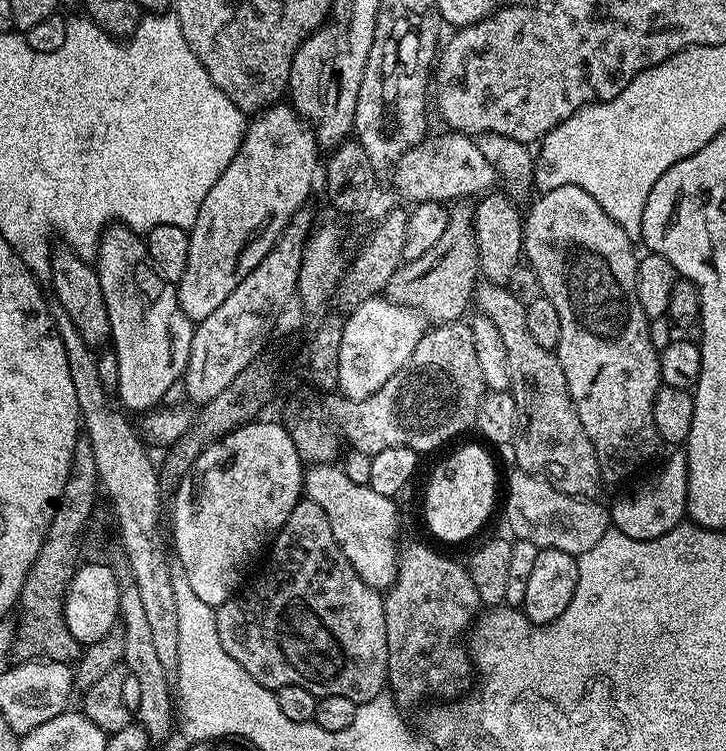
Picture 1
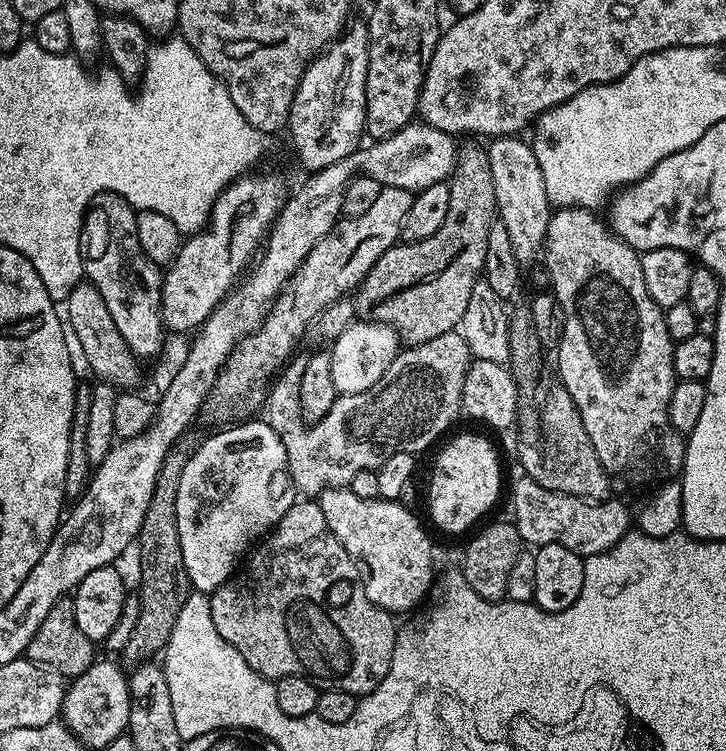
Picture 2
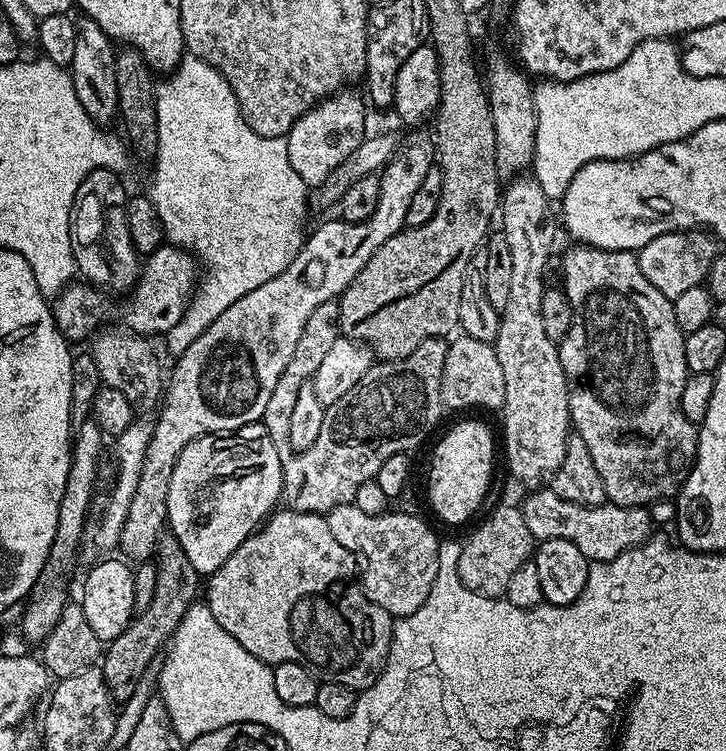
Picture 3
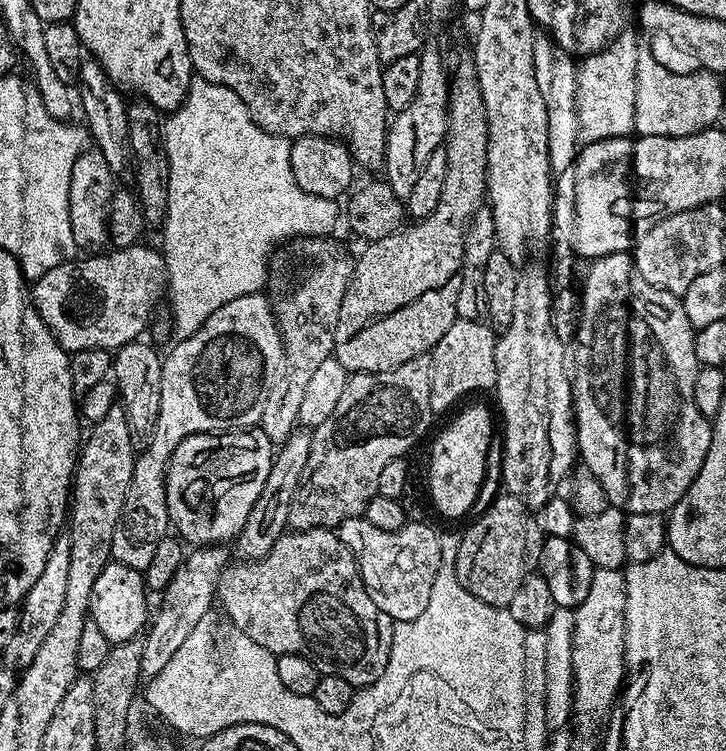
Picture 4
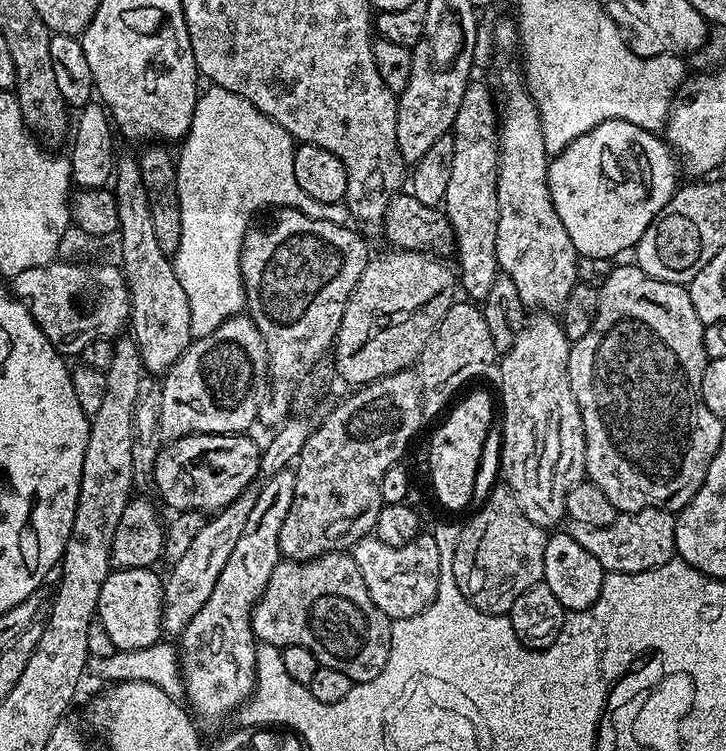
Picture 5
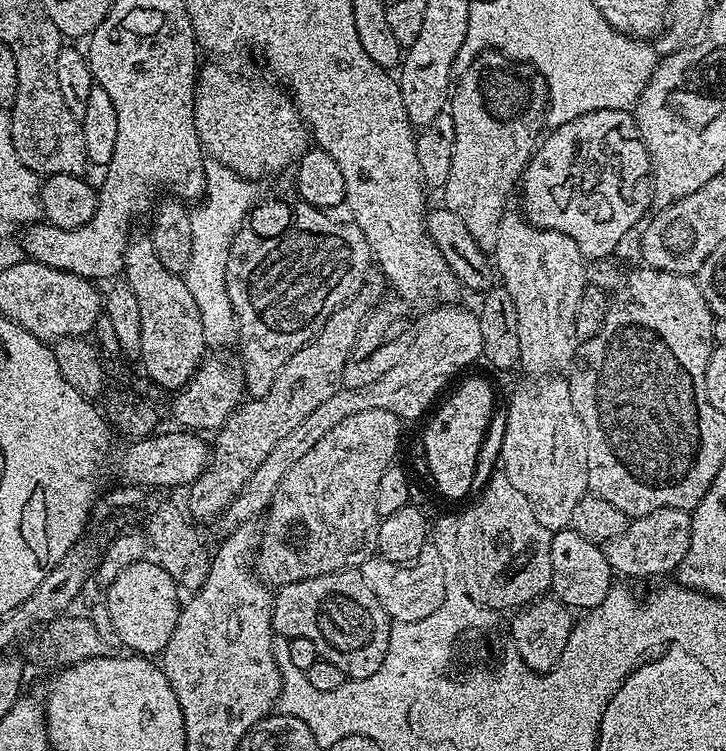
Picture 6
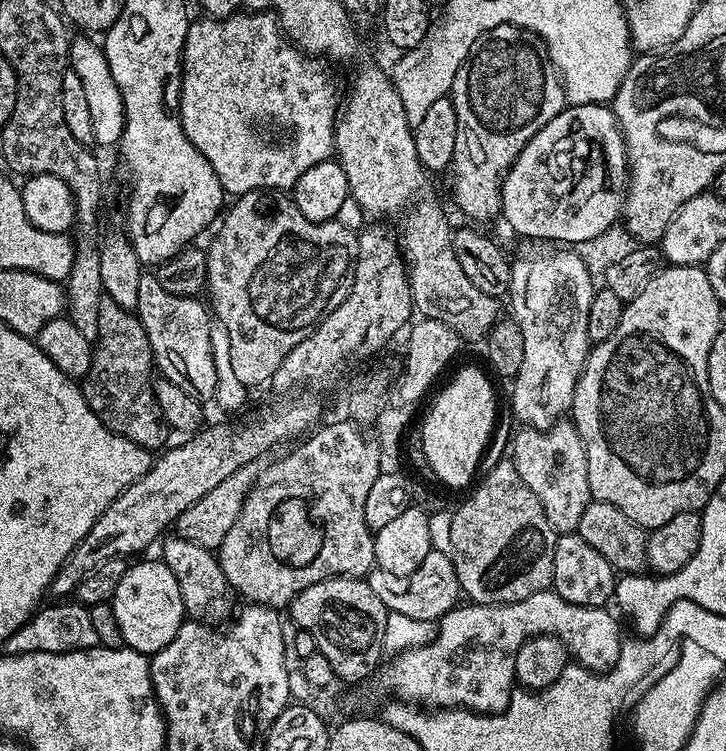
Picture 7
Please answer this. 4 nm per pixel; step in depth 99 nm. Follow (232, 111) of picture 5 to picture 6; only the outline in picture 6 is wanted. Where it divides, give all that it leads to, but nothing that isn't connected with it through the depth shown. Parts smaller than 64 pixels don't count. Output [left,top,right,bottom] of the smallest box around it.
[186,162,257,346]

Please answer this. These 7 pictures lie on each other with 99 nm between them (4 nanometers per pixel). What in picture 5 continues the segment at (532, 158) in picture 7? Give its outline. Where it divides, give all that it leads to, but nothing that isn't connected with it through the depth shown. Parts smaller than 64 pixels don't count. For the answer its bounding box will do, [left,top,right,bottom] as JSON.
[548,120,678,252]

